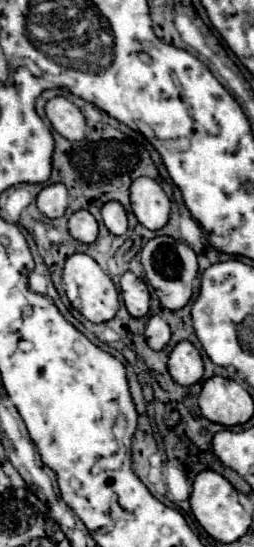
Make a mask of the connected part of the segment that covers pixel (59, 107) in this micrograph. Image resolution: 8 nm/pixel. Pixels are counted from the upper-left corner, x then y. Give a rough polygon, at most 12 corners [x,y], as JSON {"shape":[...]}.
{"shape":[[64,96],[46,104],[54,130],[70,142],[86,134],[86,120]]}

